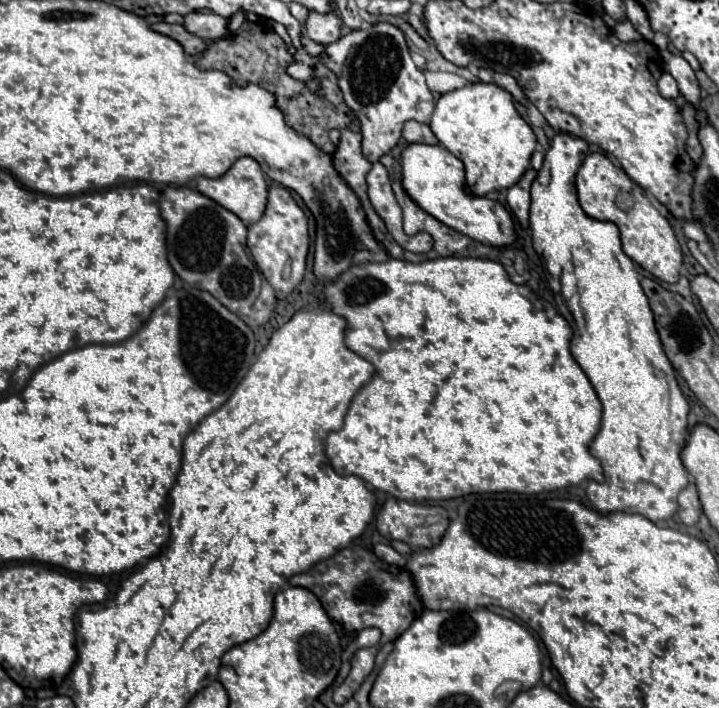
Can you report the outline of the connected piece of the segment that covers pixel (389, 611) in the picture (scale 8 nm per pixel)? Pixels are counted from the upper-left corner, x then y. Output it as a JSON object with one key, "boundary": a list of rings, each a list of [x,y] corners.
{"boundary":[[[352,549],[338,551],[336,555],[332,555],[332,557],[324,559],[324,561],[320,561],[320,563],[316,563],[308,571],[290,577],[288,583],[296,585],[296,587],[310,589],[320,599],[320,603],[326,609],[326,613],[334,621],[342,623],[348,631],[362,631],[366,627],[378,627],[382,631],[382,643],[392,641],[394,637],[398,637],[402,631],[408,629],[408,625],[414,621],[414,617],[418,617],[418,613],[422,613],[422,603],[420,603],[420,599],[416,595],[412,577],[410,577],[410,573],[406,569],[400,569],[400,567],[388,565],[384,561],[378,561],[376,555],[374,555],[374,559],[372,557],[366,559],[362,553],[358,555]]]}

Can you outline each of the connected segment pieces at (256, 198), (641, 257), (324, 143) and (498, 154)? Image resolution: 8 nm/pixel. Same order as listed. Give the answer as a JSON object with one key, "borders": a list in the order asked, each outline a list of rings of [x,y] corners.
{"borders":[[[[240,157],[222,177],[218,179],[204,179],[200,177],[198,179],[198,185],[196,189],[214,199],[216,203],[220,203],[222,207],[226,207],[228,211],[232,211],[234,215],[238,215],[244,223],[254,223],[262,217],[264,213],[264,207],[266,207],[266,197],[268,197],[268,183],[264,179],[264,173],[260,169],[260,165],[252,159],[252,157]]],[[[590,153],[582,163],[582,171],[578,169],[576,173],[576,189],[580,207],[584,209],[586,215],[598,221],[612,221],[618,225],[622,249],[632,261],[636,261],[642,269],[650,271],[660,281],[666,283],[678,281],[682,267],[682,247],[668,219],[660,215],[660,211],[652,205],[652,201],[638,183],[634,183],[604,153]]],[[[244,21],[244,25],[232,33],[228,39],[222,41],[214,41],[208,45],[208,49],[202,53],[198,67],[200,69],[218,69],[224,71],[234,85],[260,85],[262,89],[270,91],[276,97],[276,103],[280,107],[280,111],[284,113],[286,125],[292,127],[296,133],[306,135],[318,149],[322,149],[324,153],[334,153],[334,145],[328,139],[328,131],[330,129],[344,129],[352,123],[352,115],[350,109],[344,105],[342,99],[342,91],[338,87],[336,75],[322,63],[316,63],[316,73],[318,79],[322,81],[322,93],[326,99],[318,99],[312,93],[302,93],[302,83],[294,81],[292,77],[286,77],[284,67],[292,61],[292,55],[286,51],[286,45],[282,41],[282,37],[278,37],[274,33],[274,29],[266,29],[258,23],[252,21]]],[[[472,83],[442,95],[436,103],[430,129],[440,145],[460,157],[466,167],[466,185],[476,197],[516,185],[528,171],[536,147],[536,135],[518,115],[514,99],[494,83]]]]}

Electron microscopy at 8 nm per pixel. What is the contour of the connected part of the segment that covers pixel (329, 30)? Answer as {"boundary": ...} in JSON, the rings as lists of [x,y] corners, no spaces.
{"boundary":[[[310,11],[304,31],[308,39],[322,43],[322,45],[330,45],[340,39],[340,17],[336,13],[320,15],[320,13]]]}

